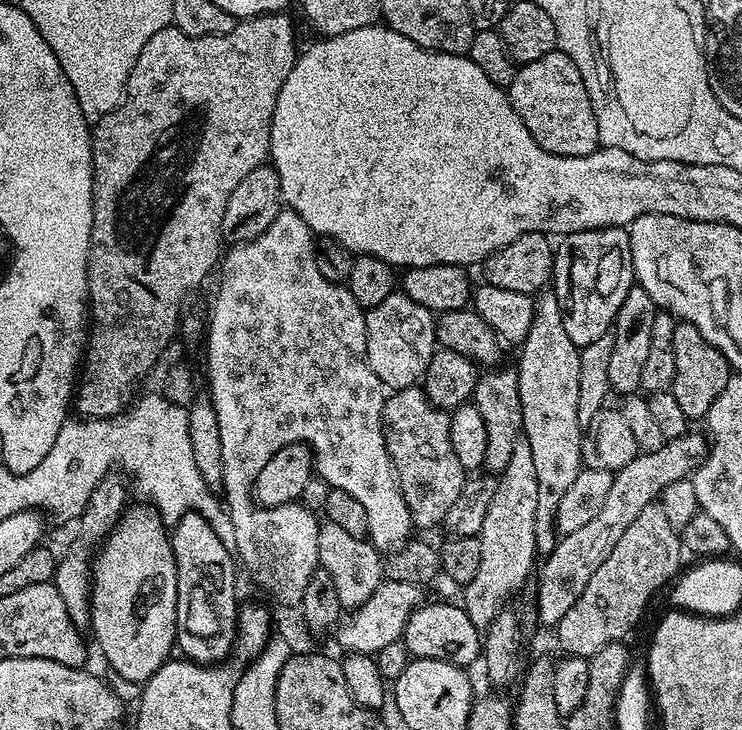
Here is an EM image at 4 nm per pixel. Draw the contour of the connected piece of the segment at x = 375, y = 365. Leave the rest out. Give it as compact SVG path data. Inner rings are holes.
M395 290L378 306L367 309L364 318L366 358L384 388L395 390L419 385L430 358L438 351L436 316L403 291Z

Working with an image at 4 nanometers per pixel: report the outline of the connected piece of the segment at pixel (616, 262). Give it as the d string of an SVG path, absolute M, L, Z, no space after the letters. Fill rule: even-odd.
M583 228L581 232L569 232L563 237L564 240L558 244L558 248L568 255L568 273L564 280L568 283L568 297L562 300L566 309L564 314L564 325L566 334L570 334L570 342L581 349L590 346L597 338L609 335L613 322L618 314L618 306L622 306L622 298L634 287L634 273L632 270L632 251L630 250L630 238L628 228Z

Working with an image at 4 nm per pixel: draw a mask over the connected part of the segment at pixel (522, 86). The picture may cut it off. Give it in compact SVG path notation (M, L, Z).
M553 50L534 62L519 65L506 91L513 110L542 150L555 156L591 156L601 147L598 122L582 74L565 52Z

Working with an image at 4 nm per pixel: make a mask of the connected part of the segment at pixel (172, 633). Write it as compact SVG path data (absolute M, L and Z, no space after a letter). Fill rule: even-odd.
M129 507L123 513L112 532L102 540L91 561L90 631L92 630L92 636L96 639L105 662L122 679L140 686L173 655L176 642L178 574L172 541L160 517L151 507L136 507L140 508Z

